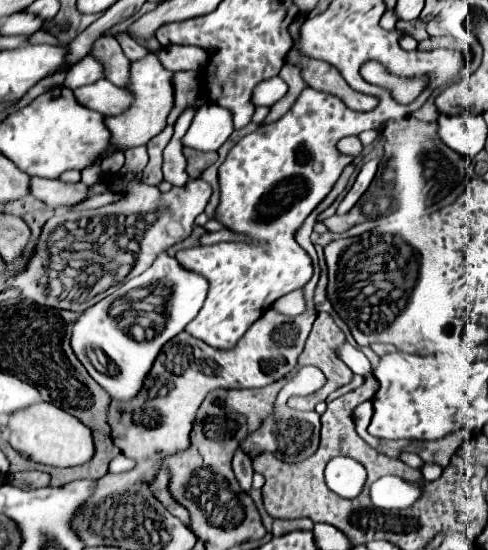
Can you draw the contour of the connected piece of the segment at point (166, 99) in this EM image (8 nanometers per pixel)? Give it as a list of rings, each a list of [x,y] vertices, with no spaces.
[[[153,52],[147,58],[131,64],[131,84],[129,84],[129,90],[135,96],[135,104],[121,116],[105,118],[105,124],[111,130],[111,136],[113,136],[111,140],[113,140],[115,146],[131,148],[131,146],[147,144],[153,136],[157,136],[167,126],[167,116],[169,116],[169,112],[173,108],[173,102],[175,102],[171,76],[173,76],[173,72],[167,72],[159,64],[159,58]]]

